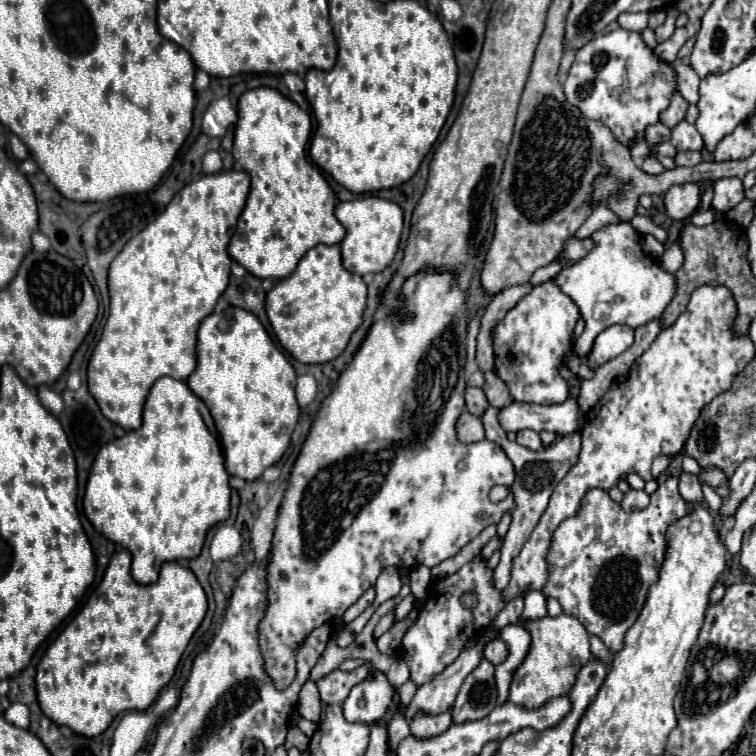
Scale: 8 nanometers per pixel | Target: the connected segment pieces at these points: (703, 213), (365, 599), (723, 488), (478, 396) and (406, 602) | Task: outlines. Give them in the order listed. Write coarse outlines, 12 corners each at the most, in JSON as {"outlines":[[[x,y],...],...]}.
{"outlines":[[[713,209],[698,210],[690,222],[698,227],[716,220]],[[375,589],[365,593],[343,613],[347,625],[375,599]],[[719,469],[701,471],[701,481],[709,483],[721,497],[729,493],[727,477]],[[467,387],[467,411],[481,417],[487,397],[479,387]],[[413,595],[407,597],[395,609],[395,621],[405,619],[415,605]]]}

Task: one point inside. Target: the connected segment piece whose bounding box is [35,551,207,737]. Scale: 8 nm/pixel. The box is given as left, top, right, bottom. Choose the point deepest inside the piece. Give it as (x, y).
(122, 648)

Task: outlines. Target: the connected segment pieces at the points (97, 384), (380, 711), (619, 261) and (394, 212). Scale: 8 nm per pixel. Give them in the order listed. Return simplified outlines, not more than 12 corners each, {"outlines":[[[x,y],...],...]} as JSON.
{"outlines":[[[251,183],[185,185],[111,263],[87,381],[141,427],[159,377],[197,367]],[[373,671],[343,703],[351,723],[373,725],[385,717],[395,691]],[[629,221],[555,277],[577,303],[587,357],[615,323],[659,319],[675,275],[645,255]],[[379,197],[339,203],[343,267],[379,273],[397,255],[403,211]]]}

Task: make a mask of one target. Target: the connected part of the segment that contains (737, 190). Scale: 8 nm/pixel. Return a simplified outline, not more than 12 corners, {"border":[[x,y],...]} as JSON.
{"border":[[737,177],[713,183],[711,207],[729,213],[745,199]]}

